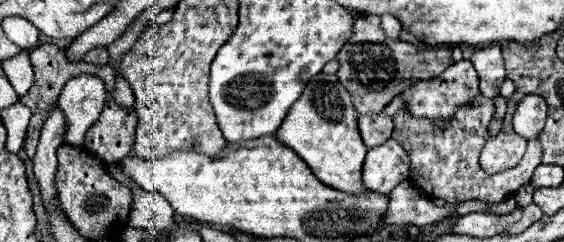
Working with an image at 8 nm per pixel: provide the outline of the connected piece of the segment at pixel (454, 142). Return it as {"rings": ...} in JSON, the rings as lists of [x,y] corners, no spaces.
{"rings":[[[476,97],[470,105],[460,109],[456,117],[448,123],[430,123],[424,119],[408,117],[406,111],[396,113],[392,139],[398,141],[406,153],[410,155],[410,181],[422,189],[428,197],[438,197],[448,203],[482,199],[488,203],[498,203],[506,197],[512,197],[522,185],[526,185],[540,165],[540,155],[532,155],[532,165],[520,165],[516,169],[506,169],[500,173],[486,173],[482,171],[478,157],[486,143],[488,125],[494,113],[494,103],[488,97]]]}

